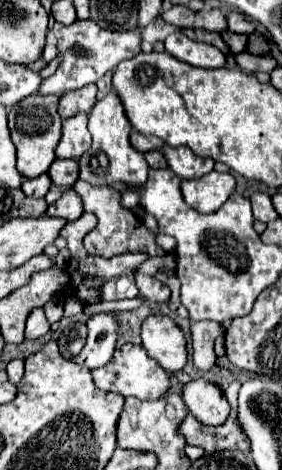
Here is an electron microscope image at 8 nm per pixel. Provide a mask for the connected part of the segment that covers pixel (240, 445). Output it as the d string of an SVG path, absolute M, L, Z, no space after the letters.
M188 415L186 423L182 423L182 433L186 435L188 445L202 447L208 453L216 453L224 449L238 449L250 453L250 439L244 433L238 419L228 419L226 423L212 427L198 423L194 415Z

